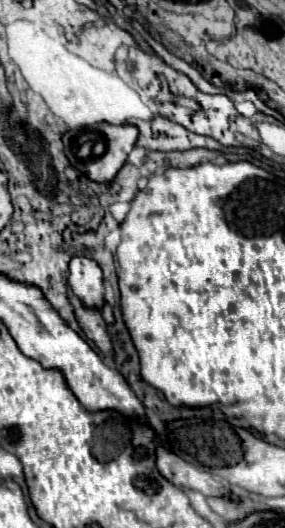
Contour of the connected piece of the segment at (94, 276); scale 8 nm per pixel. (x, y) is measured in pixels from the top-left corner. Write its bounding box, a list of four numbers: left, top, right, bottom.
[68,256,104,308]

